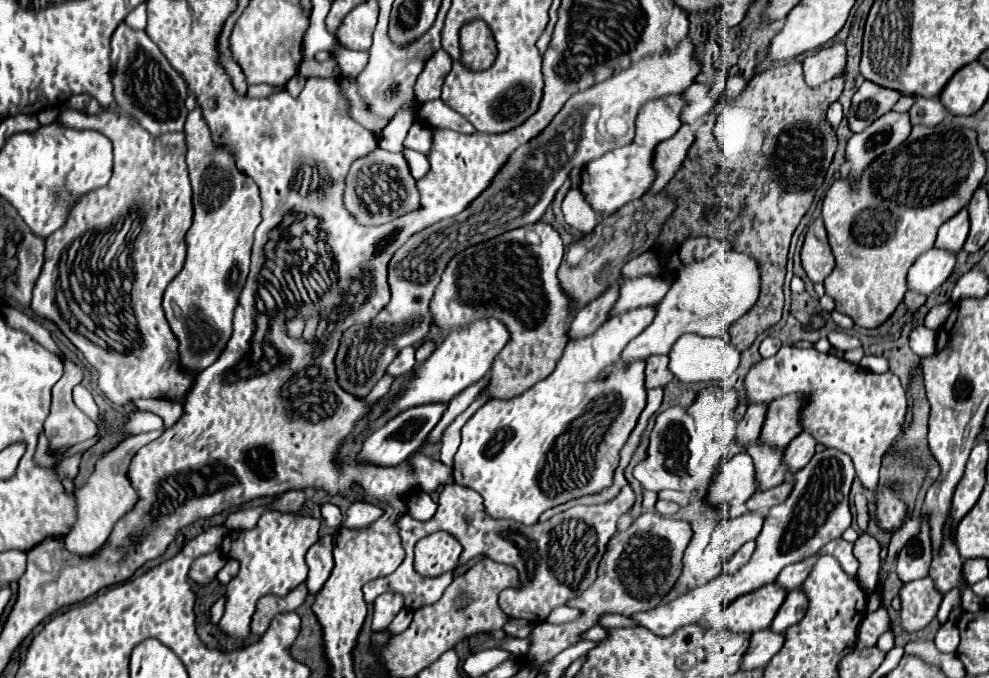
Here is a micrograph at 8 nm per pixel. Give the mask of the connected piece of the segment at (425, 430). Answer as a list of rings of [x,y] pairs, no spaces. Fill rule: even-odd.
[[[412,406],[410,410],[402,410],[402,414],[398,414],[398,418],[390,418],[390,422],[386,426],[374,430],[364,440],[358,460],[374,462],[380,466],[396,466],[396,464],[404,462],[412,452],[416,452],[424,444],[430,430],[440,422],[444,412],[446,412],[446,406]]]

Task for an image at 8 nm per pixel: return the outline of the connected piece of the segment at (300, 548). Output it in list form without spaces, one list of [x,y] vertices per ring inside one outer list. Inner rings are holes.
[[[266,512],[256,528],[252,530],[230,530],[220,550],[224,558],[238,560],[240,572],[234,580],[226,586],[226,606],[224,616],[218,622],[220,630],[226,632],[232,638],[248,638],[250,636],[250,618],[256,610],[258,598],[266,594],[286,596],[290,590],[294,590],[298,584],[302,584],[308,576],[308,564],[304,562],[304,556],[308,548],[318,542],[318,528],[320,520],[302,516],[302,514],[280,514],[280,512]]]

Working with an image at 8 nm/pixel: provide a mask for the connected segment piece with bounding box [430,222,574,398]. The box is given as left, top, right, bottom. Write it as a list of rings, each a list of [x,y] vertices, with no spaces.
[[[536,222],[530,226],[522,226],[516,230],[510,230],[502,236],[496,236],[488,242],[476,244],[466,248],[464,252],[456,254],[450,264],[446,266],[442,280],[436,288],[434,300],[430,304],[430,310],[434,314],[434,324],[440,326],[444,332],[450,332],[454,328],[466,326],[478,318],[494,316],[506,324],[512,338],[504,346],[504,350],[496,356],[492,368],[490,368],[490,382],[486,388],[486,394],[492,394],[492,398],[514,398],[528,388],[532,388],[536,382],[544,380],[552,370],[556,368],[556,362],[562,356],[562,350],[568,342],[568,322],[574,318],[574,310],[568,310],[568,304],[572,304],[570,296],[564,294],[560,282],[558,282],[558,266],[562,262],[564,244],[558,232],[544,224]]]

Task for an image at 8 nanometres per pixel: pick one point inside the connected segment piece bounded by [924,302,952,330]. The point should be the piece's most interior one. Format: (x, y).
(938, 314)

